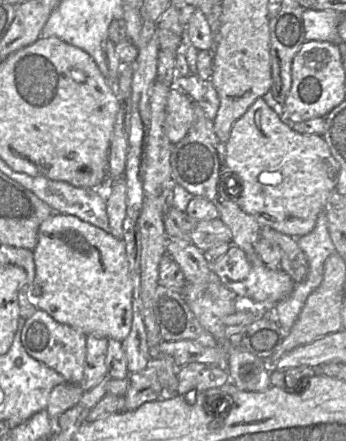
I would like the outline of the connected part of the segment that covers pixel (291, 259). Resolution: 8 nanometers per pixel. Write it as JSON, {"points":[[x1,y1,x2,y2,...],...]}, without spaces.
{"points":[[261,227,260,237,268,240,278,249,280,269,286,272,295,283,303,282,307,278,308,261,295,238,284,235,270,227]]}

